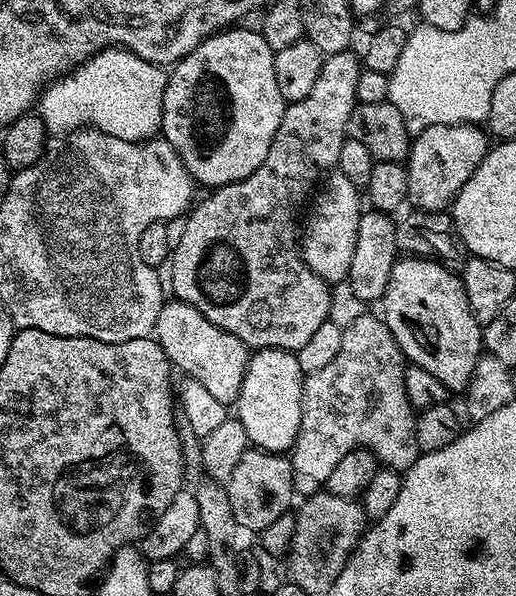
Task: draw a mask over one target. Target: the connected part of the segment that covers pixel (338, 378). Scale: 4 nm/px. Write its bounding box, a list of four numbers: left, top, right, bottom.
[291,315,418,497]

